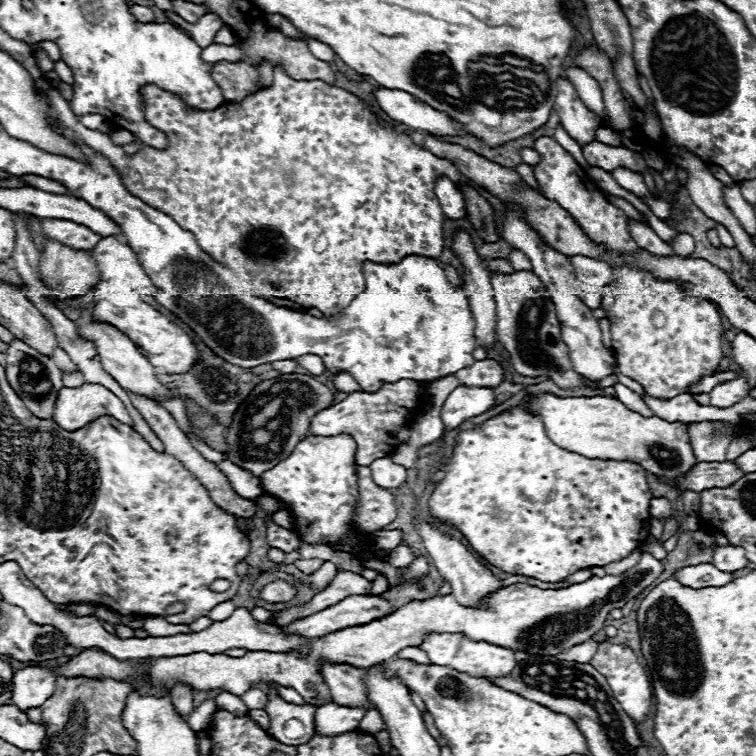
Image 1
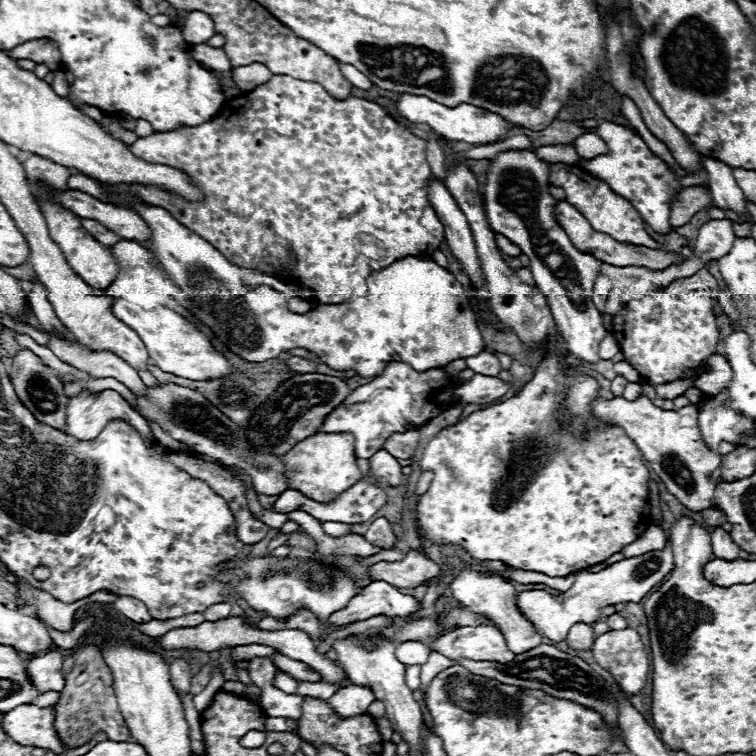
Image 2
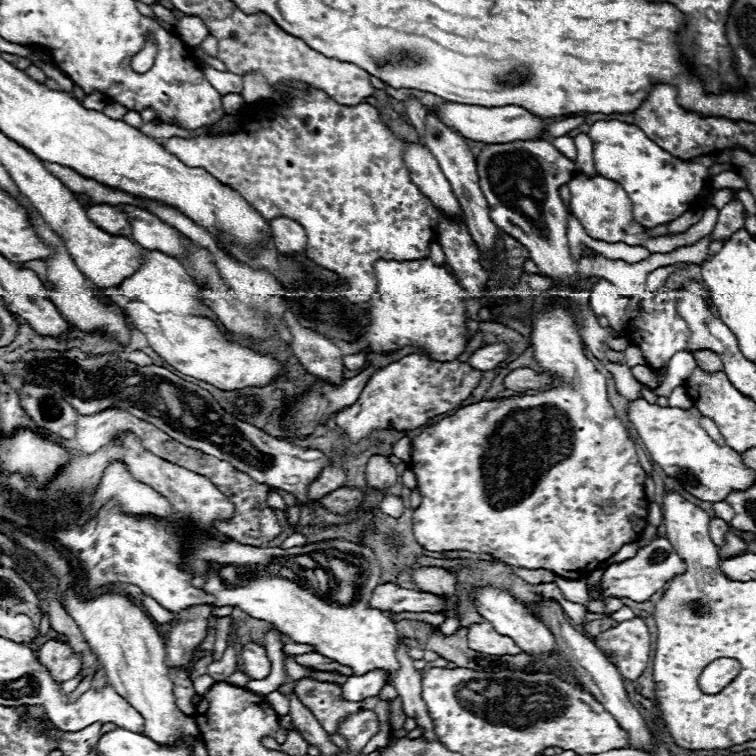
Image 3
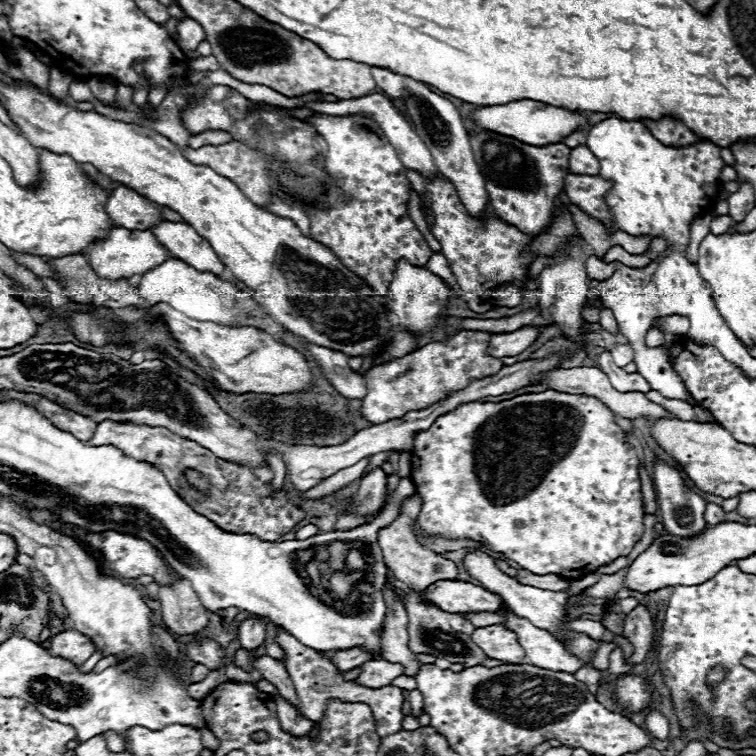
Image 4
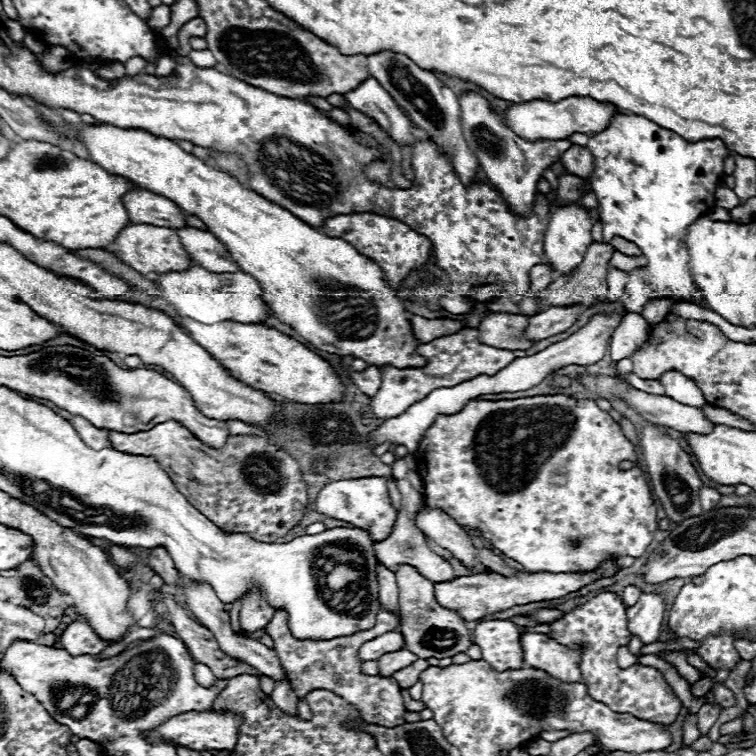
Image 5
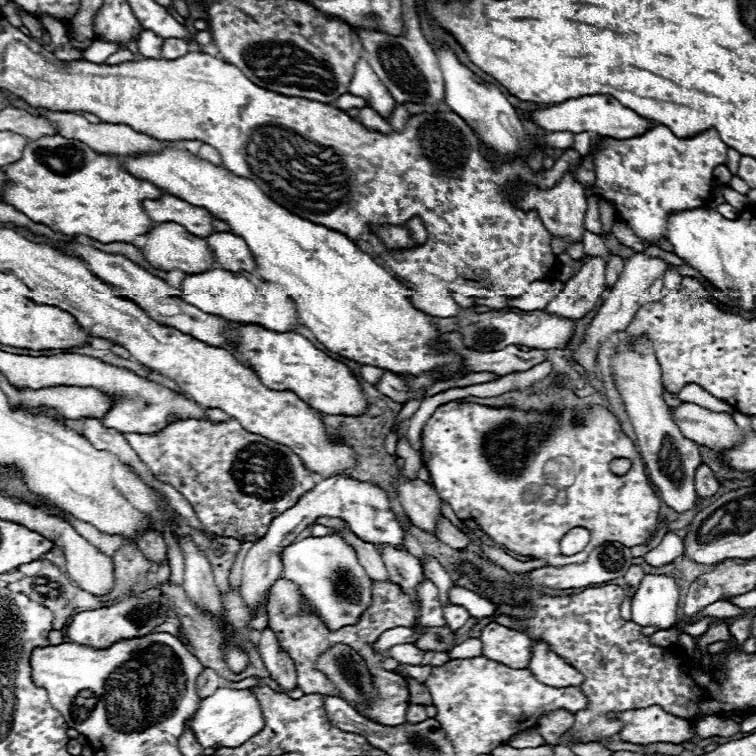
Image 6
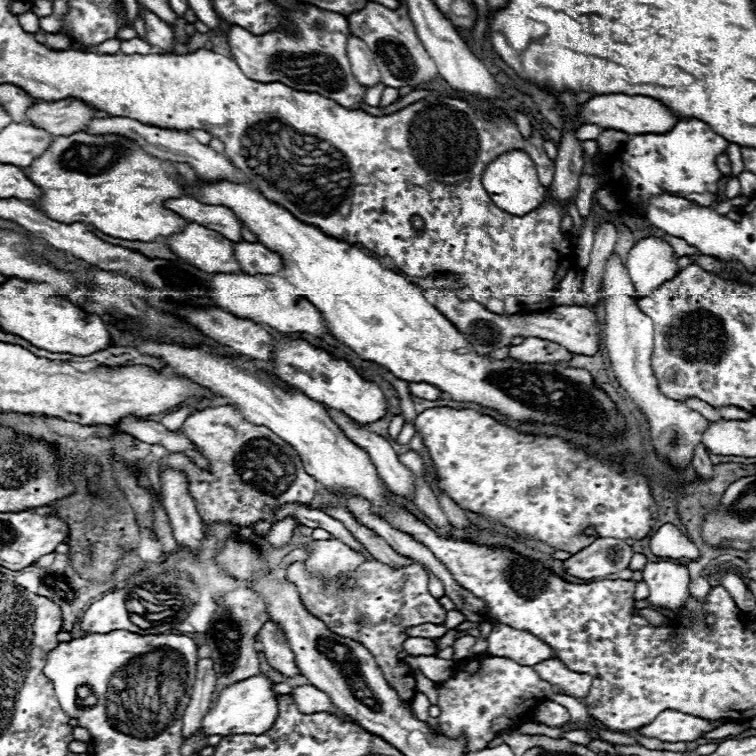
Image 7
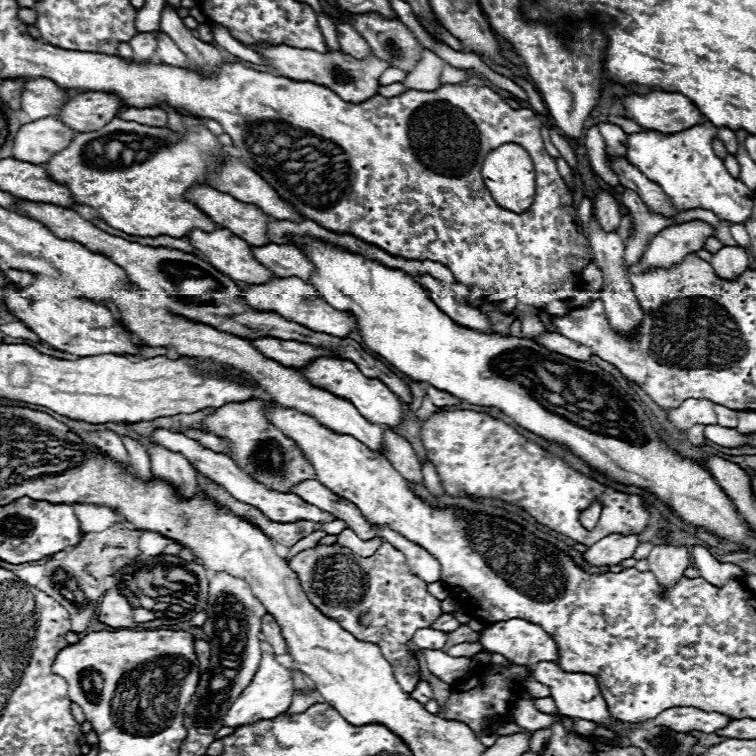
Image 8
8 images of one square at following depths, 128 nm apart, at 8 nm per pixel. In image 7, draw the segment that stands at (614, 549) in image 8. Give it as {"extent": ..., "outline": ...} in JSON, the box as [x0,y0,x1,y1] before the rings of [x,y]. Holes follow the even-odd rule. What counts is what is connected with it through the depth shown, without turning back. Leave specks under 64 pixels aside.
{"extent":[564,538,634,580],"outline":[[[598,538],[582,552],[564,560],[564,570],[578,580],[598,580],[628,568],[632,556],[634,550],[624,540]]]}

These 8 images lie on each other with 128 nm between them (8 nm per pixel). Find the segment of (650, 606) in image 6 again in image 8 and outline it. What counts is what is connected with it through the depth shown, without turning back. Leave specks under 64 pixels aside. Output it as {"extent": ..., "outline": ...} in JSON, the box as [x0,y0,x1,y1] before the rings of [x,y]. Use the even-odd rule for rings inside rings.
{"extent":[648,544,690,590],"outline":[[[658,544],[648,556],[648,570],[656,576],[664,590],[670,590],[690,566],[690,552],[686,546]]]}

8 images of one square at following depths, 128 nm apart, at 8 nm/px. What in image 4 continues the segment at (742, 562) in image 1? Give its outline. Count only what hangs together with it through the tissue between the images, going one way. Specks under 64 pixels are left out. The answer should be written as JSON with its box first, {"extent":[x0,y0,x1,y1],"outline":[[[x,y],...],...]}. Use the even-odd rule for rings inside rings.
{"extent":[704,504,724,526],"outline":[[[706,504],[706,512],[704,512],[704,516],[706,516],[706,522],[710,524],[710,526],[716,526],[716,524],[720,524],[720,522],[724,522],[724,512],[722,512],[722,508],[720,506],[716,506],[716,504]]]}

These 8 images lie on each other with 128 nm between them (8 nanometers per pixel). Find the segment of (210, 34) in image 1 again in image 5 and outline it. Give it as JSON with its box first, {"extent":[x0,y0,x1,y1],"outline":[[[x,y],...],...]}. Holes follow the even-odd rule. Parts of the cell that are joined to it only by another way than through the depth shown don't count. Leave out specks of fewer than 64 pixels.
{"extent":[176,18,206,56],"outline":[[[192,18],[190,22],[186,22],[180,32],[178,32],[178,48],[176,52],[180,56],[188,56],[192,52],[192,46],[190,46],[190,38],[192,36],[204,36],[206,34],[206,24],[202,18]]]}

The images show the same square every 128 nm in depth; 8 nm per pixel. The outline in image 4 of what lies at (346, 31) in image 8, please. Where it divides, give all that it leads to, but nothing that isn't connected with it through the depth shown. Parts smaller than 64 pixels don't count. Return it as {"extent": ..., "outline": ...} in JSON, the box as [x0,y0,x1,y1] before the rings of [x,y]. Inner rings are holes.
{"extent":[302,94,438,180],"outline":[[[368,94],[368,96],[362,96],[362,98],[356,98],[356,100],[342,100],[342,102],[326,102],[326,101],[314,101],[306,102],[302,108],[312,108],[318,113],[334,114],[334,116],[344,116],[344,114],[356,114],[356,112],[362,112],[366,114],[368,118],[376,120],[384,132],[384,136],[390,140],[390,144],[394,146],[398,158],[402,160],[404,168],[408,170],[416,170],[422,178],[426,180],[432,180],[438,176],[438,170],[436,170],[436,164],[434,164],[434,158],[430,154],[430,150],[424,146],[424,142],[420,140],[420,136],[412,130],[412,126],[404,120],[404,116],[400,116],[400,112],[392,106],[392,102],[382,96],[382,94]]]}

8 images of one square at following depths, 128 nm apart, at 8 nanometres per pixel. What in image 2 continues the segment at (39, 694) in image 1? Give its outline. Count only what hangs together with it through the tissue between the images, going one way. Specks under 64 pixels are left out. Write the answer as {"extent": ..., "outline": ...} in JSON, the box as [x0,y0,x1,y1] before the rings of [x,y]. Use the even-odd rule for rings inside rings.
{"extent":[28,652,64,694],"outline":[[[46,652],[44,656],[32,658],[28,662],[28,678],[32,678],[32,684],[36,686],[38,694],[46,694],[50,690],[60,692],[64,688],[62,654]]]}

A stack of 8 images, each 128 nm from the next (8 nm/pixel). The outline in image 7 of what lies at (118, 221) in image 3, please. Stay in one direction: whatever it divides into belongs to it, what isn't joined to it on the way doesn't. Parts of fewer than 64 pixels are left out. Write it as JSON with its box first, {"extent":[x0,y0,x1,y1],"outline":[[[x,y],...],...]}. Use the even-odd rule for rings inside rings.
{"extent":[164,196,242,240],"outline":[[[180,196],[164,202],[168,210],[174,214],[180,214],[182,218],[188,218],[188,222],[196,222],[208,230],[216,230],[218,234],[224,234],[228,240],[242,240],[240,236],[240,226],[242,222],[228,210],[226,206],[210,206],[202,204],[192,196]]]}

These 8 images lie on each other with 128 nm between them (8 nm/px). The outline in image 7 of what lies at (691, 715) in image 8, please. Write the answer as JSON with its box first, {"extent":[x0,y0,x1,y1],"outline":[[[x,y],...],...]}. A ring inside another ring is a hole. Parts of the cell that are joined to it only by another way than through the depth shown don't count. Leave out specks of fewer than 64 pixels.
{"extent":[638,710,714,742],"outline":[[[662,710],[650,724],[638,728],[638,732],[646,738],[658,738],[662,742],[692,742],[702,732],[714,730],[704,718],[682,714],[676,710]]]}

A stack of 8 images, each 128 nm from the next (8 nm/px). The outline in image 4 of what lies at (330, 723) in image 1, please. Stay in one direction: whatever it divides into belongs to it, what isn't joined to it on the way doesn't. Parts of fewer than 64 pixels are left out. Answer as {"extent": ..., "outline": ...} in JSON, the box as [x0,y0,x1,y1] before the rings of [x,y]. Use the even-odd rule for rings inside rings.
{"extent":[356,660,404,688],"outline":[[[370,660],[360,666],[360,674],[356,676],[356,682],[360,686],[368,688],[380,688],[380,686],[390,686],[396,676],[400,676],[404,668],[400,664],[392,664],[388,660]]]}

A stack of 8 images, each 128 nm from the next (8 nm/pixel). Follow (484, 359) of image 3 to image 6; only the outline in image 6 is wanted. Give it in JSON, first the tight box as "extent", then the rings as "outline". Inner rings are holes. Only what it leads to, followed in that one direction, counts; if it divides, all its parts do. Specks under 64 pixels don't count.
{"extent":[546,258,606,320],"outline":[[[592,258],[580,268],[580,272],[564,286],[562,294],[556,296],[546,308],[546,314],[556,314],[568,320],[578,320],[586,316],[604,292],[604,272],[606,262],[602,258]]]}

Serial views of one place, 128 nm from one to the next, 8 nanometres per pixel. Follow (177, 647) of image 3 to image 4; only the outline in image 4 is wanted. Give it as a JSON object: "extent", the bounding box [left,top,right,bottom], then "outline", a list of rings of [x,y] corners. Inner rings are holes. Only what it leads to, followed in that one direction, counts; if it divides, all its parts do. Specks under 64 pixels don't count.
{"extent":[160,578,208,638],"outline":[[[184,578],[174,590],[160,588],[160,610],[162,624],[174,638],[196,636],[208,626],[208,610]]]}

